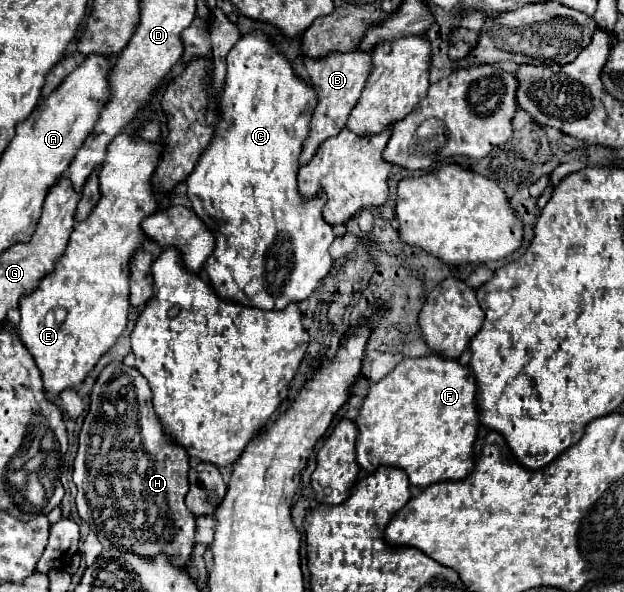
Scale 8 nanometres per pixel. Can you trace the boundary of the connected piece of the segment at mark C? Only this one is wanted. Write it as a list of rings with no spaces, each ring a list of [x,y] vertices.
[[[260,31],[244,35],[228,53],[226,63],[228,73],[216,109],[218,123],[214,127],[214,137],[186,179],[186,193],[192,203],[190,209],[210,227],[216,239],[214,251],[204,261],[202,269],[220,299],[264,311],[282,311],[290,303],[308,299],[334,263],[328,251],[334,241],[332,225],[324,223],[320,215],[324,195],[304,201],[296,191],[298,155],[308,135],[316,93],[296,77],[286,57]]]

